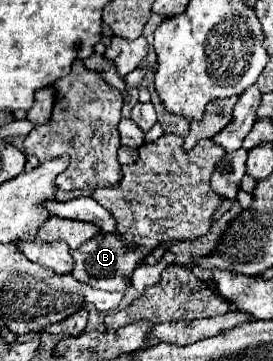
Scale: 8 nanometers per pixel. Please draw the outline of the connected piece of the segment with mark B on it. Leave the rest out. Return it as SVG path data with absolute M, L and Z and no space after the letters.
M168 133L152 143L144 143L138 161L122 165L122 181L116 187L96 187L96 199L116 221L114 233L100 231L90 241L72 251L76 261L72 277L104 291L124 291L132 273L144 263L154 247L170 241L196 239L212 225L212 215L226 197L210 189L210 177L216 161L224 157L224 149L212 139L200 139L194 149L182 149L184 139Z

